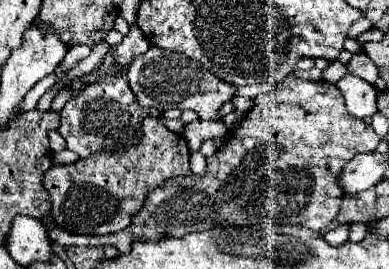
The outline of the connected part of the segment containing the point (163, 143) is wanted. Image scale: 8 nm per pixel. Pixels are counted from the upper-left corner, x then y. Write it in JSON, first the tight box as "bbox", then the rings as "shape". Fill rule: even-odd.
{"bbox":[44,116,192,234],"shape":[[[148,116],[142,124],[142,140],[130,150],[94,152],[72,166],[60,166],[60,172],[52,172],[50,168],[44,174],[44,188],[52,200],[52,218],[62,230],[72,234],[110,234],[122,230],[142,208],[150,190],[168,178],[192,174],[188,156],[184,136],[166,130],[158,118]]]}

